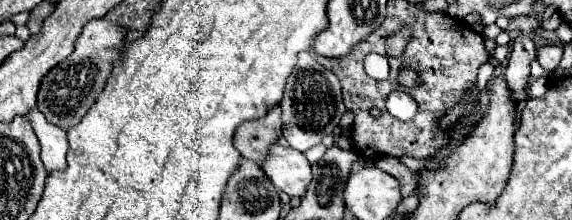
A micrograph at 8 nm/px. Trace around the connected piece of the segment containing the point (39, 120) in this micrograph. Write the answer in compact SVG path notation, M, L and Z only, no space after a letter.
M38 108L28 110L26 120L30 120L30 124L40 140L42 162L44 162L46 170L52 172L52 170L66 168L66 152L68 152L66 130L56 124L50 124Z

